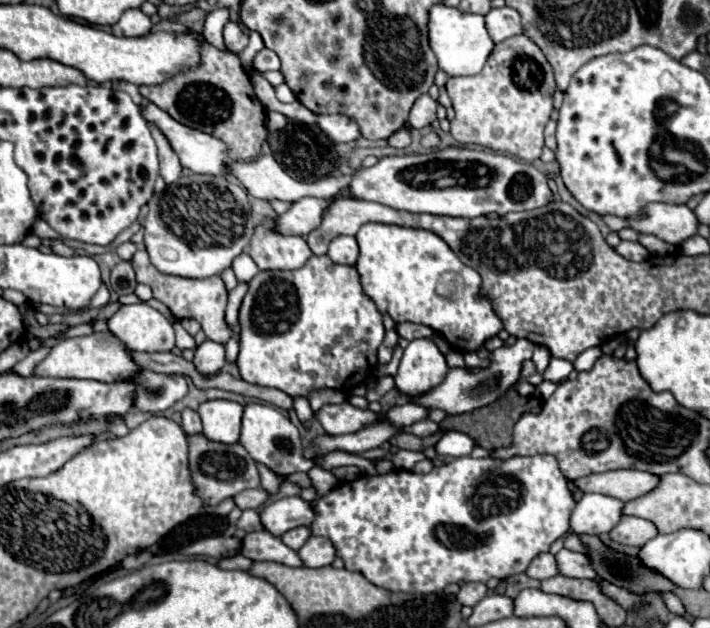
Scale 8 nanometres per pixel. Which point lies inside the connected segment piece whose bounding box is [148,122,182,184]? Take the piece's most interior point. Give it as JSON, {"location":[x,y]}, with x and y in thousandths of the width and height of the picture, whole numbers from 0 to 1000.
{"location":[239,268]}

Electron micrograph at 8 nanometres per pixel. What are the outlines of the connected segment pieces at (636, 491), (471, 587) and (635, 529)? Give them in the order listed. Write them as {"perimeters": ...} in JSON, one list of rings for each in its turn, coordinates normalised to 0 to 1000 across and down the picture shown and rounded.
{"perimeters":[[[[862,748],[848,755],[828,755],[817,764],[808,764],[808,771],[820,783],[842,783],[885,799],[915,783],[927,771],[927,761],[901,748]]],[[[659,927],[648,936],[648,943],[642,946],[642,955],[648,962],[656,962],[656,965],[668,965],[673,962],[682,949],[687,946],[685,939],[685,930],[676,930],[676,927]]],[[[876,822],[876,828],[859,844],[859,857],[870,866],[882,869],[907,869],[913,860],[924,854],[924,838],[904,825]]]]}

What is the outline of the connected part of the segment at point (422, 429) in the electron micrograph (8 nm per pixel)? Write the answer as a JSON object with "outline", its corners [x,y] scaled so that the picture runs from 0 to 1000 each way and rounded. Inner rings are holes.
{"outline":[[[594,669],[594,672],[586,672],[583,678],[575,678],[569,688],[580,688],[586,694],[606,694],[606,691],[614,691],[620,685],[620,675],[608,672],[608,669]]]}

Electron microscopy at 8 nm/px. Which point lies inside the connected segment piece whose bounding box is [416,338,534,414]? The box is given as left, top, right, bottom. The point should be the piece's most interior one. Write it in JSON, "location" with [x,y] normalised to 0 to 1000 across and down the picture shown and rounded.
{"location":[648,624]}

